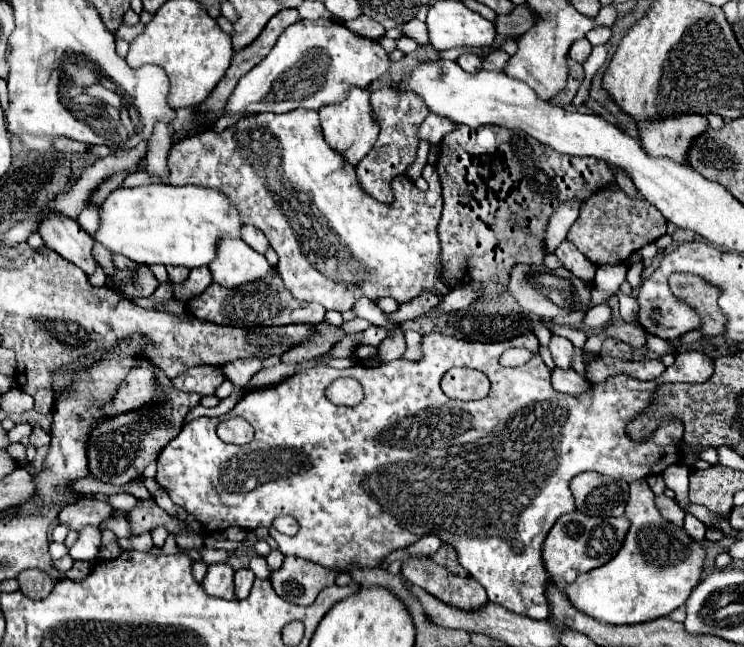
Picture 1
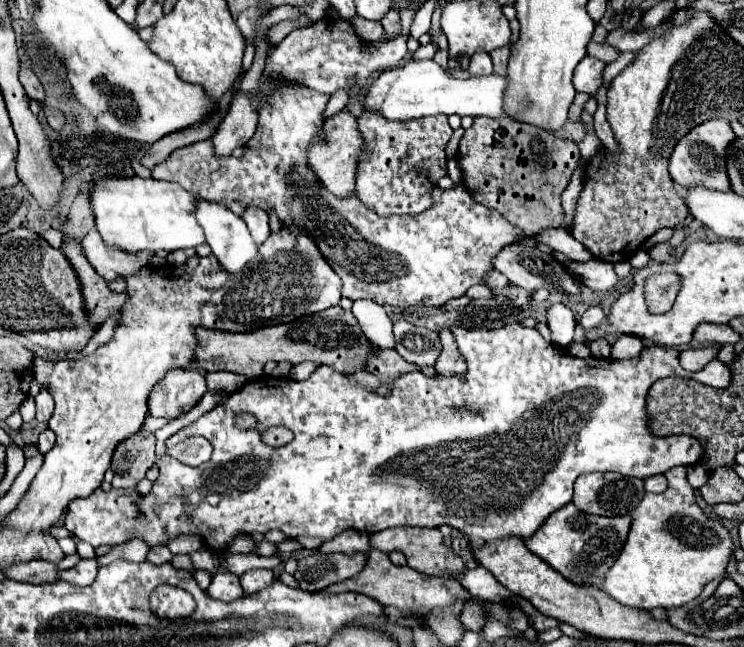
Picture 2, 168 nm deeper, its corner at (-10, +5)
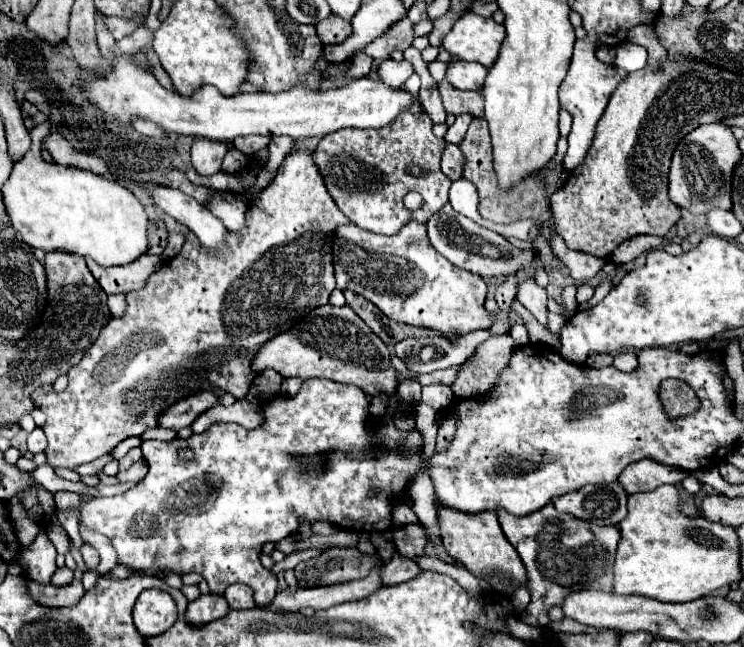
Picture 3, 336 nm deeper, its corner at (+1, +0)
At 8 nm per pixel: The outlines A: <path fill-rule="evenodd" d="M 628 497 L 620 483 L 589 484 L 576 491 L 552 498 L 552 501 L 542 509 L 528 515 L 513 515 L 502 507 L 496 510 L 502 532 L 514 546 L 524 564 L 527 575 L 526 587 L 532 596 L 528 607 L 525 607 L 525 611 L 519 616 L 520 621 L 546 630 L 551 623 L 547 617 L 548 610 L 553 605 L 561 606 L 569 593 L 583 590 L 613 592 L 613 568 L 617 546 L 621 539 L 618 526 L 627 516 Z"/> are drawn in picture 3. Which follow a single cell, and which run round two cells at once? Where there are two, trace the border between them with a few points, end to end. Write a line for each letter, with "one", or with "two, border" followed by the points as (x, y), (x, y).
A: two, border (552, 502), (559, 512), (573, 514), (577, 518), (594, 524), (615, 525), (617, 527)

